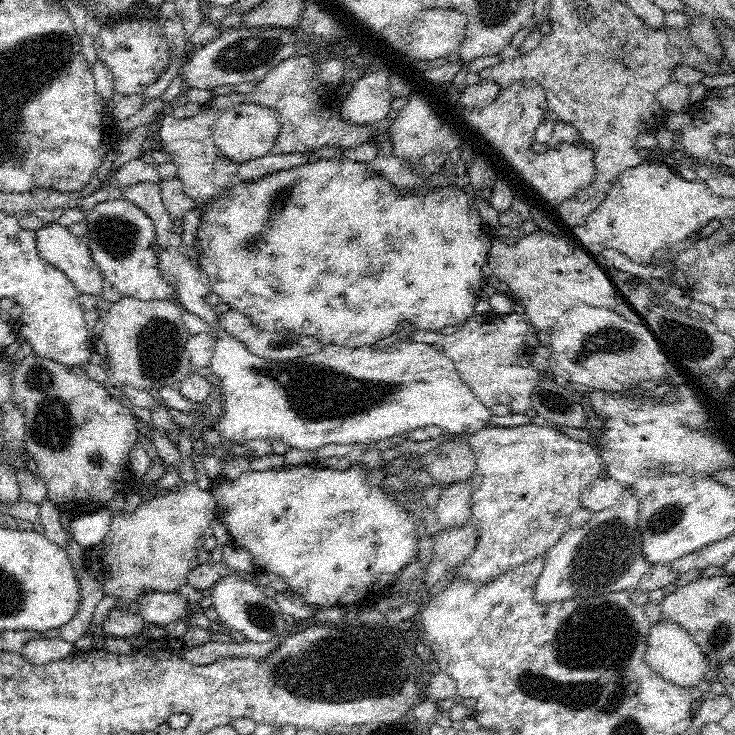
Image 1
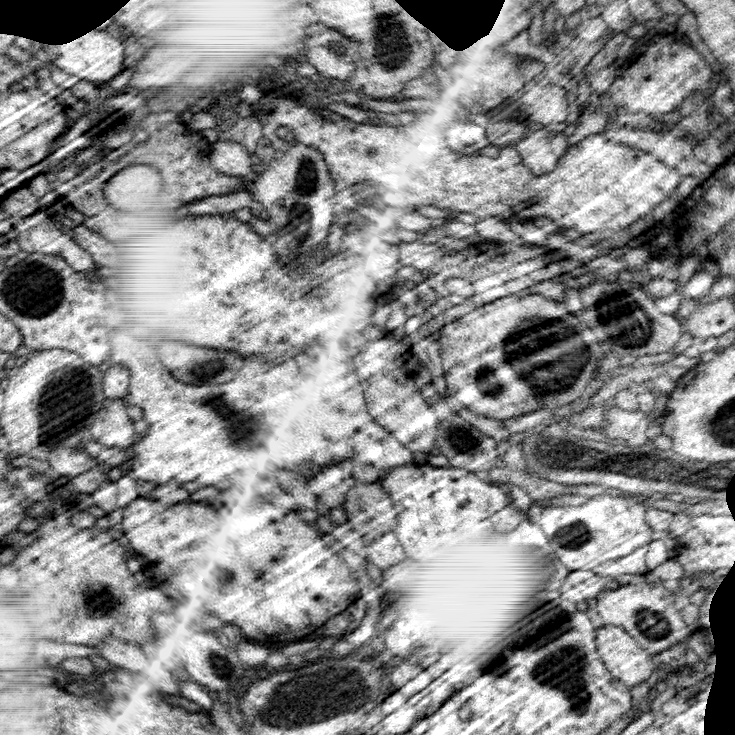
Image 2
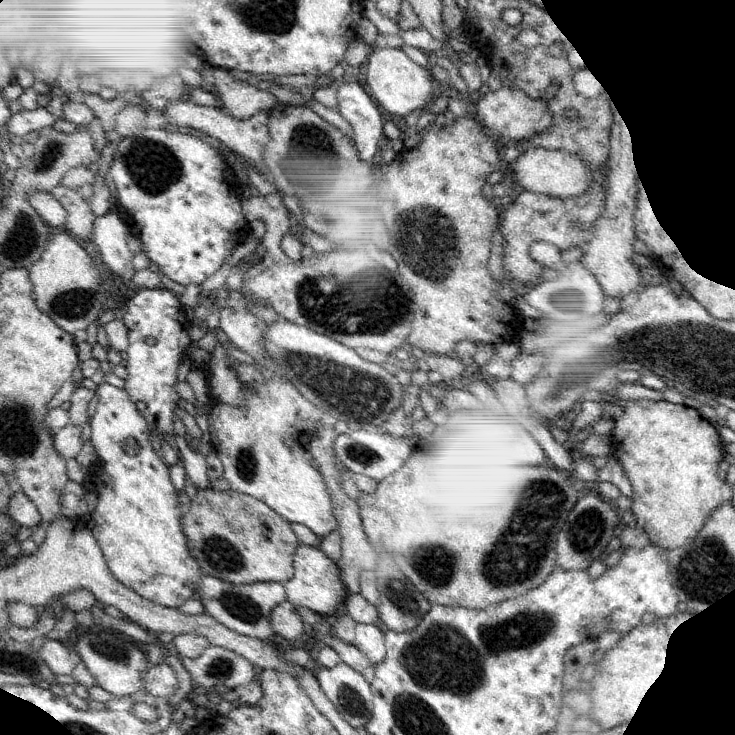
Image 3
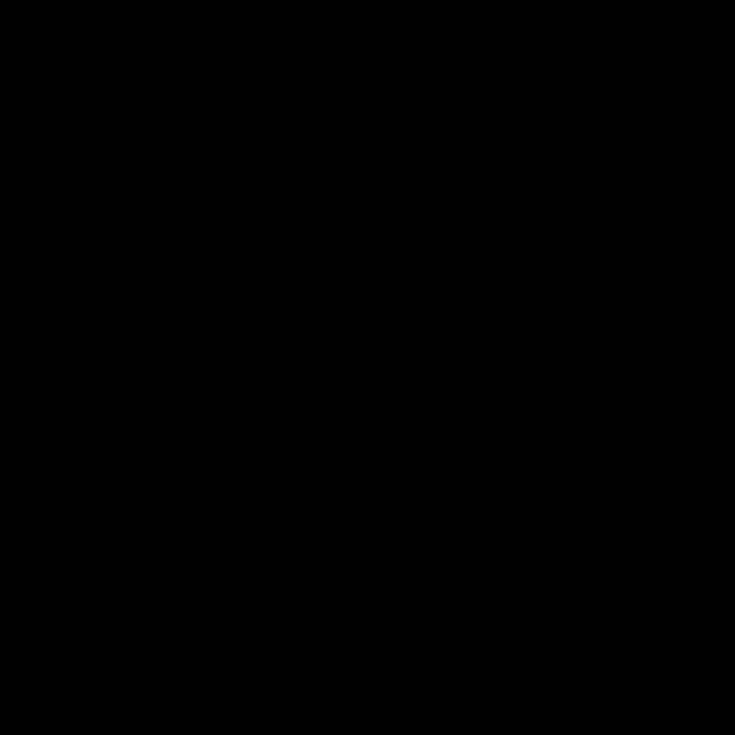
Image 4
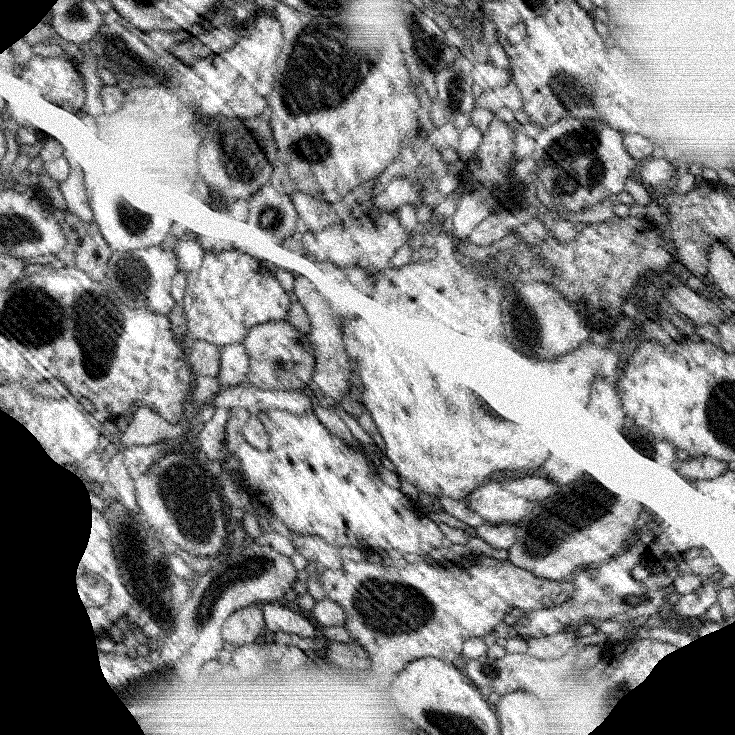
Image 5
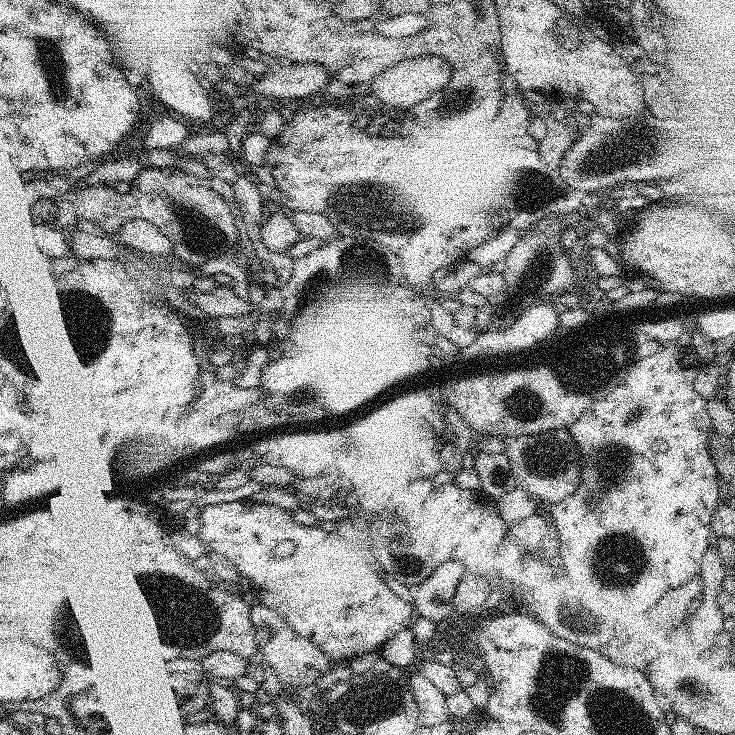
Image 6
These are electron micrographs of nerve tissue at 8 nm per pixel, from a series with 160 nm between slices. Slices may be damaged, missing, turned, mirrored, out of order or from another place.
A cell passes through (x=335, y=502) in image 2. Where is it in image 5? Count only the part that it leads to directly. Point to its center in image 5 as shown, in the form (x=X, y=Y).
(x=324, y=301)

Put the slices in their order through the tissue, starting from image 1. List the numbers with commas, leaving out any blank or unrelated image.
1, 2, 5, 6, 3

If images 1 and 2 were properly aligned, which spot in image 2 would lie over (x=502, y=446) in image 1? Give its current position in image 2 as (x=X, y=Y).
(x=416, y=488)

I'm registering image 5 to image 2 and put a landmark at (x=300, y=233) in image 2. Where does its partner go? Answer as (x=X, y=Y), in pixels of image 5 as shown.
(x=574, y=166)

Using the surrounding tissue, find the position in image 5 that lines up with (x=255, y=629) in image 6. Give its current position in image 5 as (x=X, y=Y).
(x=324, y=560)

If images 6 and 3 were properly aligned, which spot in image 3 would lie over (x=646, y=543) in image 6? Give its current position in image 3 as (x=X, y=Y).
(x=442, y=728)

